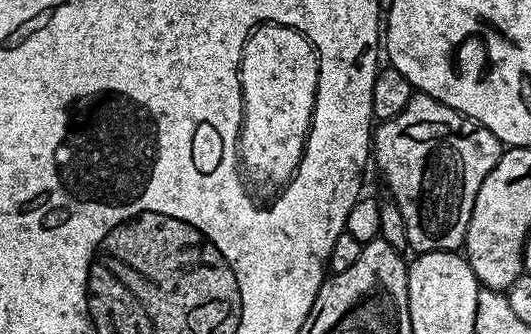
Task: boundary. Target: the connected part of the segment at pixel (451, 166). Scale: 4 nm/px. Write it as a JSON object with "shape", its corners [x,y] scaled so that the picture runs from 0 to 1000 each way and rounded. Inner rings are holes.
{"shape":[[[793,281],[774,284],[768,317],[761,317],[761,329],[753,329],[753,341],[746,341],[746,353],[718,362],[702,386],[701,395],[701,491],[712,500],[712,515],[719,524],[719,539],[727,548],[727,563],[734,572],[733,596],[740,602],[751,623],[753,641],[761,653],[761,677],[766,680],[766,725],[770,740],[782,757],[797,754],[851,754],[872,740],[878,692],[881,689],[881,665],[889,641],[889,617],[896,605],[896,581],[904,569],[904,557],[911,545],[911,533],[919,533],[919,521],[934,497],[934,485],[945,470],[949,434],[942,428],[923,392],[911,377],[904,377],[889,353],[881,353],[874,341],[866,341],[859,329],[851,329],[844,317],[836,317],[821,293],[812,287],[797,287]]]}

